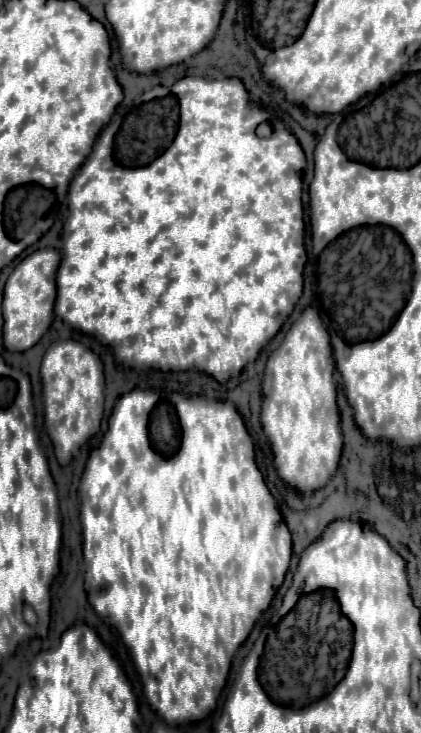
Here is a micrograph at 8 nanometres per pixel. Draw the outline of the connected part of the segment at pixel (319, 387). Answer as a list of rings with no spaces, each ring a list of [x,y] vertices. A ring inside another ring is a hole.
[[[304,309],[280,347],[270,353],[262,379],[262,397],[260,423],[274,453],[278,477],[298,493],[322,489],[338,467],[342,433],[330,337],[316,309]]]

